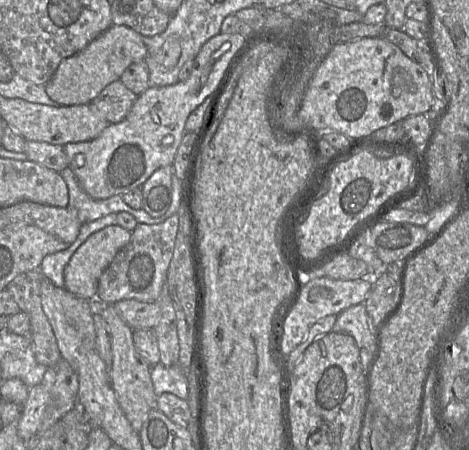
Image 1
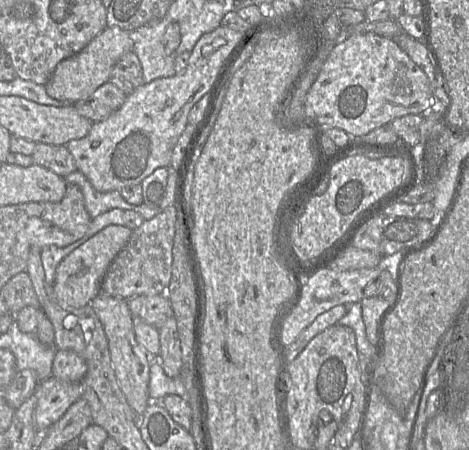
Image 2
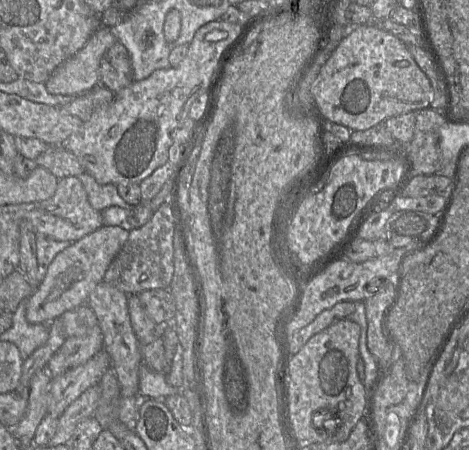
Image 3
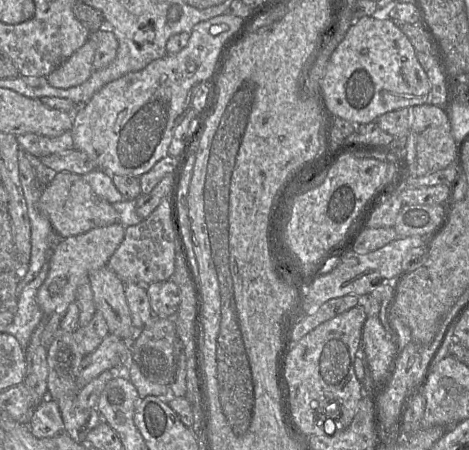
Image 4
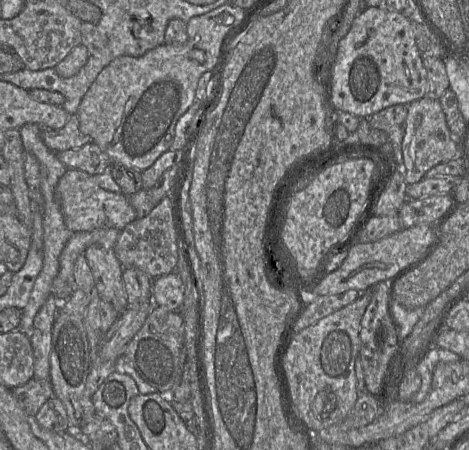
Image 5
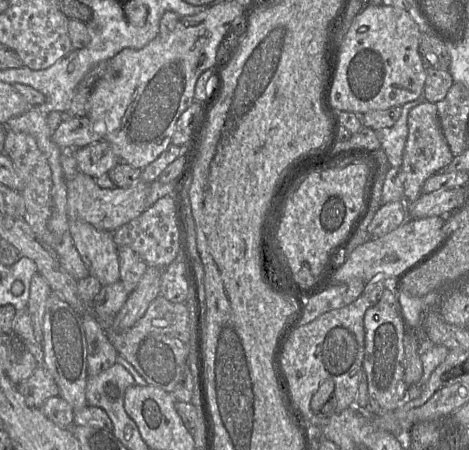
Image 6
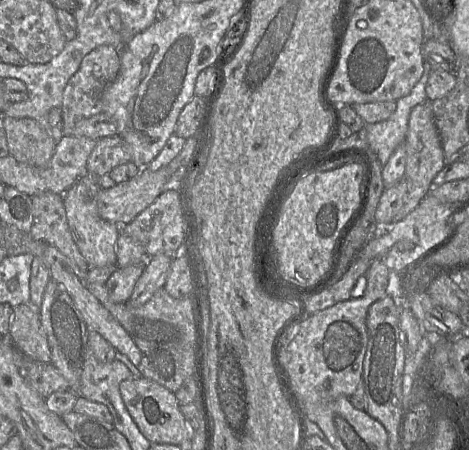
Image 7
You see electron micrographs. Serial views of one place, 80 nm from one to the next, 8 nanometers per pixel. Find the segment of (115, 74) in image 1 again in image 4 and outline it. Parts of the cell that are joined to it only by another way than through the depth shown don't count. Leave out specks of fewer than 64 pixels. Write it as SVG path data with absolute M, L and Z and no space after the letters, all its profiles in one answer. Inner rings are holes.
M90 38L65 62L48 76L49 84L55 88L67 89L81 85L91 76L95 54L95 42Z

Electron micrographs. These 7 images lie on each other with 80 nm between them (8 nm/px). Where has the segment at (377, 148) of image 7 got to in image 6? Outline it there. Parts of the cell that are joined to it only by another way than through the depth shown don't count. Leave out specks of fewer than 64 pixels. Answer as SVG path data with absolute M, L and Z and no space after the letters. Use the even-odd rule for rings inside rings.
M423 88L422 93L416 100L409 101L402 105L401 115L393 126L375 130L391 167L402 165L402 155L408 136L408 114L413 107L424 101L427 100Z

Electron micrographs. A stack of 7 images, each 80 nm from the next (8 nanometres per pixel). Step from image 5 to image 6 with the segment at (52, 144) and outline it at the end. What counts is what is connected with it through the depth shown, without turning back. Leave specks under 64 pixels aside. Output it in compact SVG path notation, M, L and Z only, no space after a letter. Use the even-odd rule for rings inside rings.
M87 116L65 117L52 133L53 142L62 151L72 151L105 139L105 126Z

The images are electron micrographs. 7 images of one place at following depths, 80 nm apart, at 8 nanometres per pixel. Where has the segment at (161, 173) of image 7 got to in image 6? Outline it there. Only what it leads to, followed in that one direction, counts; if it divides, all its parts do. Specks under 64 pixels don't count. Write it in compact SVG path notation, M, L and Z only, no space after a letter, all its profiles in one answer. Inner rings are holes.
M79 171L74 177L66 180L68 220L78 218L98 229L115 232L147 210L149 184L139 180L128 188L105 189L98 186L95 178Z

